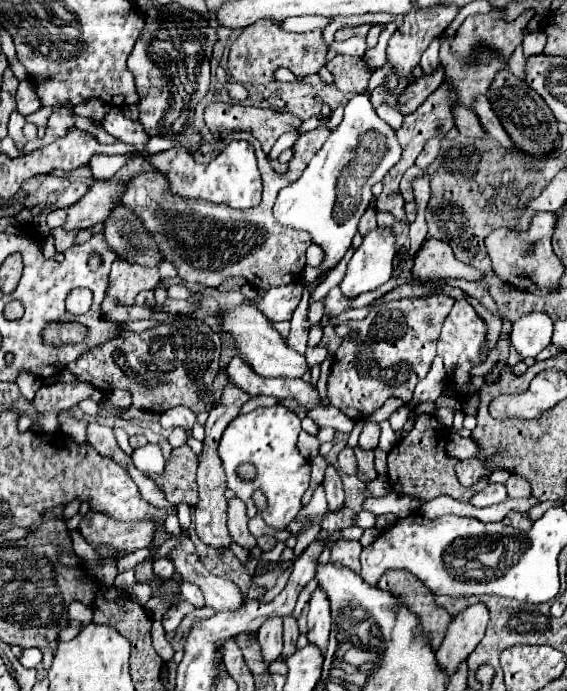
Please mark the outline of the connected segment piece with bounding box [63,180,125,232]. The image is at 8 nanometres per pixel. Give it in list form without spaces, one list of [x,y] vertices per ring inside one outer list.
[[[99,180],[95,182],[89,192],[73,206],[67,208],[67,220],[63,230],[87,230],[93,228],[97,222],[109,218],[113,204],[121,198],[125,190],[125,182],[115,180]]]

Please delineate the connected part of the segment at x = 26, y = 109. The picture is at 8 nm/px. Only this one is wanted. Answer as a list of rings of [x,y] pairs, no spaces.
[[[28,79],[21,81],[18,86],[15,99],[17,102],[17,110],[23,114],[23,116],[37,111],[42,106],[32,86],[31,81]]]

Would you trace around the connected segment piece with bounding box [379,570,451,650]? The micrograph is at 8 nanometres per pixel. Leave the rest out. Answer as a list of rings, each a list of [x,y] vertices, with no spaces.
[[[401,570],[385,572],[379,580],[379,588],[391,592],[401,606],[407,606],[413,614],[419,616],[431,648],[437,650],[445,638],[451,618],[443,608],[435,604],[435,596],[413,574]]]

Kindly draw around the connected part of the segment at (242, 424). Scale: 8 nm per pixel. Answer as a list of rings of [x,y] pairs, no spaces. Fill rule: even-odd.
[[[271,406],[271,408],[257,408],[249,414],[237,416],[223,432],[219,440],[219,458],[223,464],[223,470],[227,474],[227,488],[231,488],[237,498],[241,498],[247,504],[247,514],[253,518],[257,514],[257,506],[251,498],[255,490],[263,490],[267,498],[267,508],[261,512],[263,520],[283,530],[301,510],[301,498],[305,490],[309,488],[309,460],[305,460],[297,450],[297,436],[301,432],[301,420],[295,412],[283,408],[283,406]],[[243,462],[251,462],[257,468],[257,478],[253,482],[243,482],[237,476],[237,466]]]

